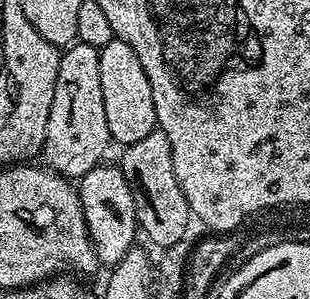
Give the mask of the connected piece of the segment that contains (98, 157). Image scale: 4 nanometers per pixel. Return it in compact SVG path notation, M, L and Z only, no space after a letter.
M85 39L79 40L77 43L69 46L62 53L62 58L60 59L60 71L56 75L56 91L52 95L52 111L48 111L48 131L44 135L44 143L42 144L41 156L43 158L46 157L45 164L49 166L49 168L53 169L55 173L59 173L61 177L65 177L67 179L81 179L87 173L92 171L93 168L97 167L97 165L103 164L104 158L102 157L106 153L106 148L112 145L110 139L110 132L108 131L108 118L104 115L104 95L100 91L100 55L98 54L99 46L89 45Z

